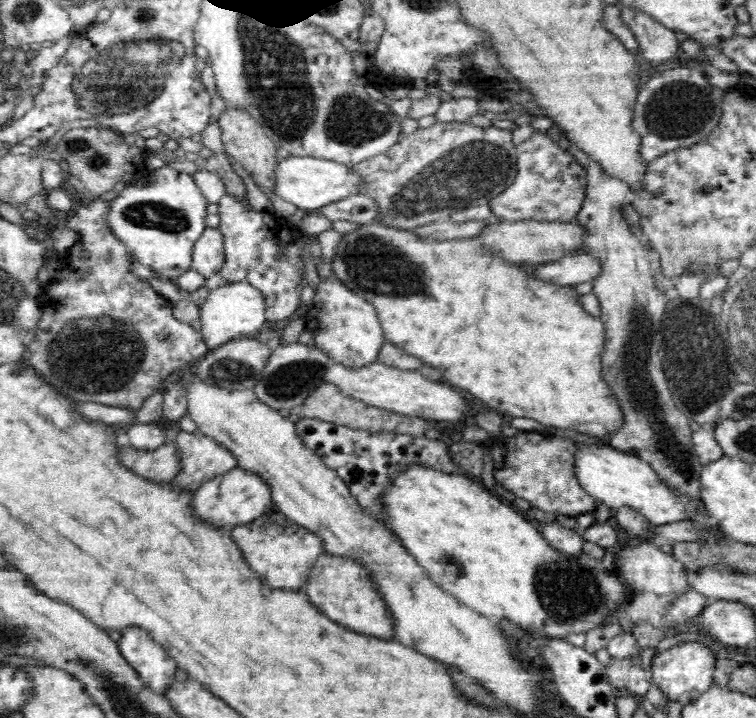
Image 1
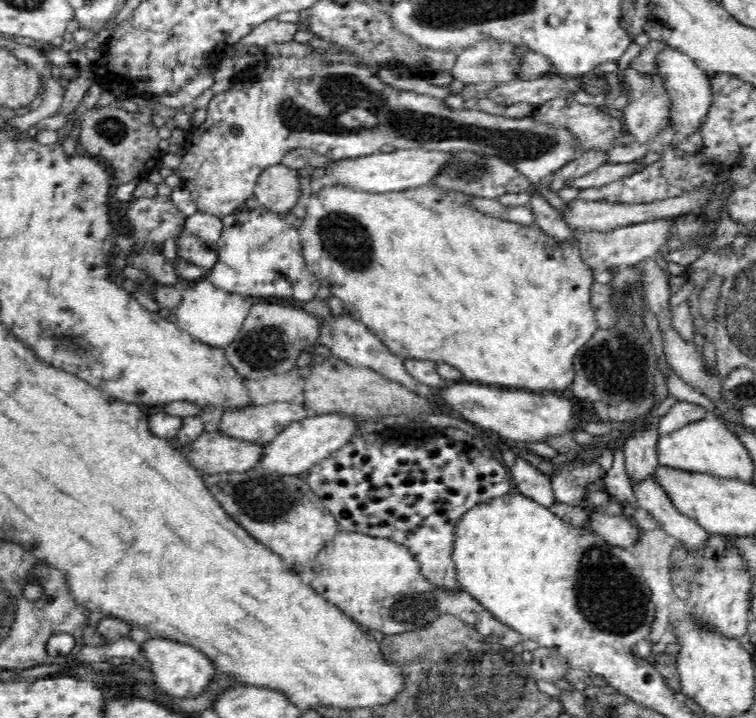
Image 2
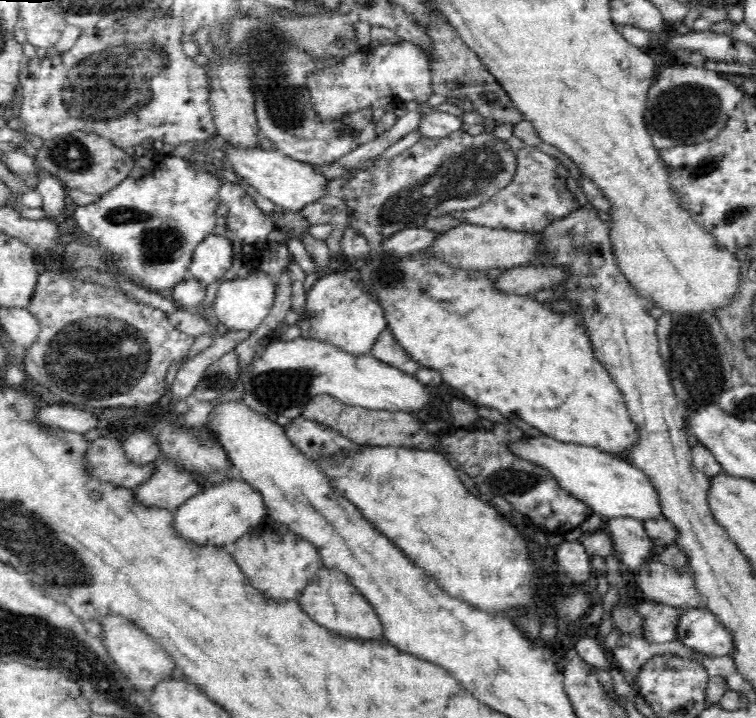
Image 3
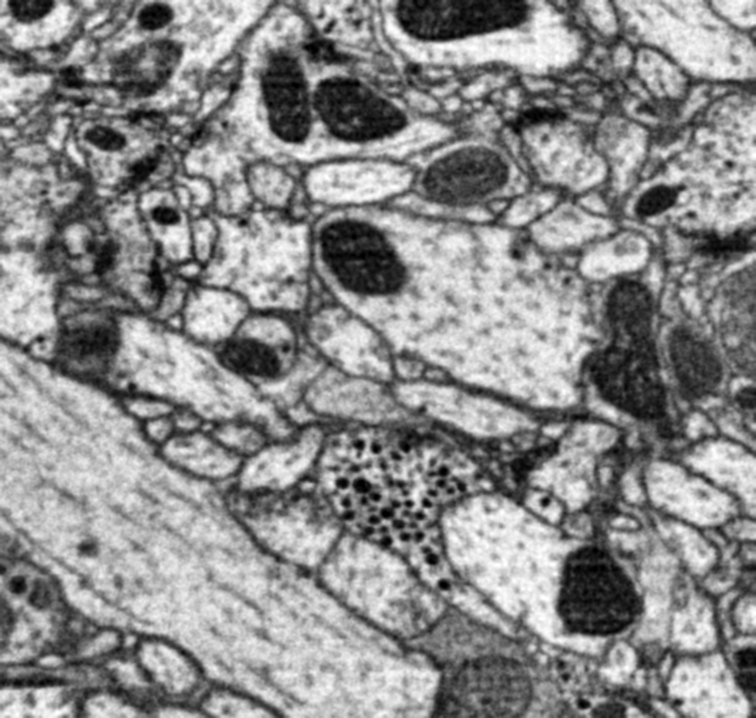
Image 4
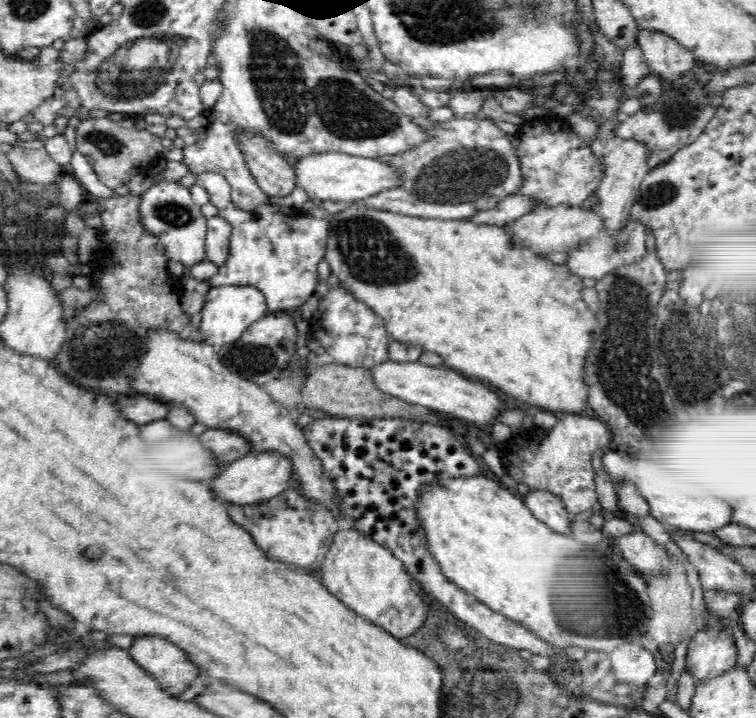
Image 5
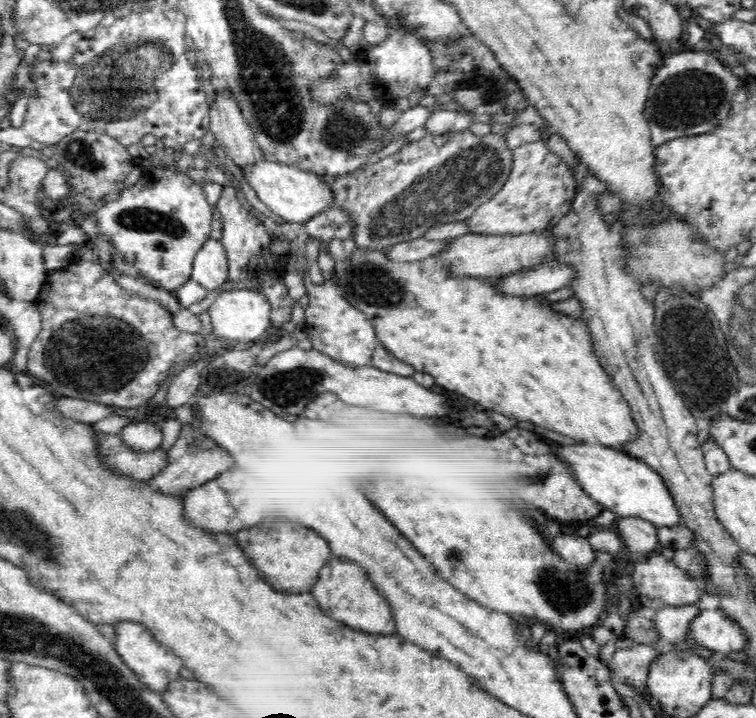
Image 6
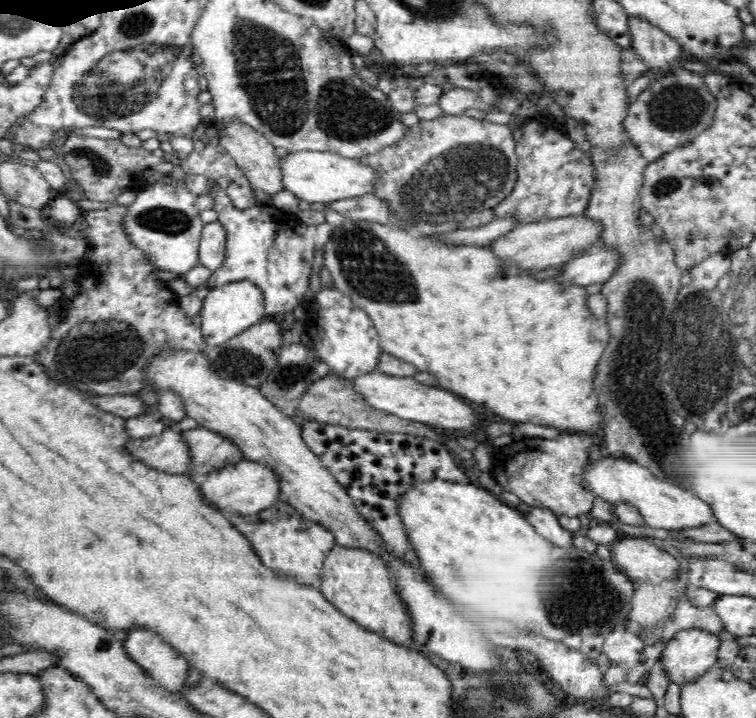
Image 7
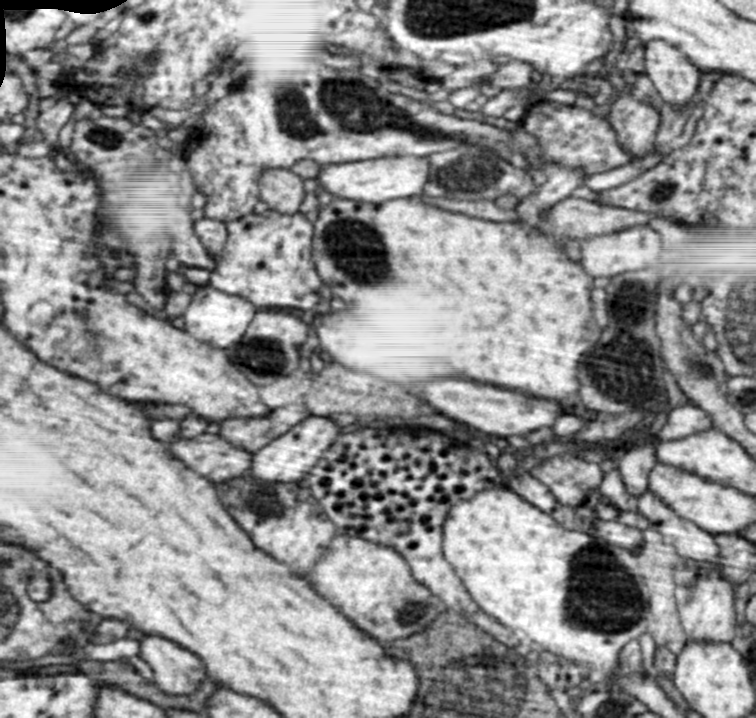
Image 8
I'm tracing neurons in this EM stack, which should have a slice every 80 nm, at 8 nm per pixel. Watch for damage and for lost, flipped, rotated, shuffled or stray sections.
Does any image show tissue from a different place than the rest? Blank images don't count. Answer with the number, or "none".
none

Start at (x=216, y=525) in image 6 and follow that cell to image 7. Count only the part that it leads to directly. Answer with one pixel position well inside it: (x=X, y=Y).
(x=252, y=485)

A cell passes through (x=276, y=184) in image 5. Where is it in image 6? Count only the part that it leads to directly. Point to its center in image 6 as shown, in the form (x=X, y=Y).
(x=233, y=134)

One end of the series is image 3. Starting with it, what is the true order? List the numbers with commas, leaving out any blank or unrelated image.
3, 6, 1, 7, 5, 4, 8, 2

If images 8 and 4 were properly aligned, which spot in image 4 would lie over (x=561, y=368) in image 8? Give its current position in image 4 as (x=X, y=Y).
(x=560, y=372)

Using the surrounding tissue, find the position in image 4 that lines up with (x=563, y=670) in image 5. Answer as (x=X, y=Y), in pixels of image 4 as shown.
(x=561, y=665)

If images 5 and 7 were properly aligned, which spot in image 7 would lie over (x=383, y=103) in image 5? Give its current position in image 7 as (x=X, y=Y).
(x=383, y=97)

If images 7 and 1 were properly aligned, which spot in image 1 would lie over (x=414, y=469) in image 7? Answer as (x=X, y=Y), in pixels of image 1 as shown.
(x=418, y=467)

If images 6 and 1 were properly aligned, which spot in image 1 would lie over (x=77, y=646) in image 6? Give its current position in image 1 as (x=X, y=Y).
(x=76, y=647)

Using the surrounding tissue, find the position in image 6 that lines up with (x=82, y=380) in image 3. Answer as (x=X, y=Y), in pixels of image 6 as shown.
(x=80, y=376)

